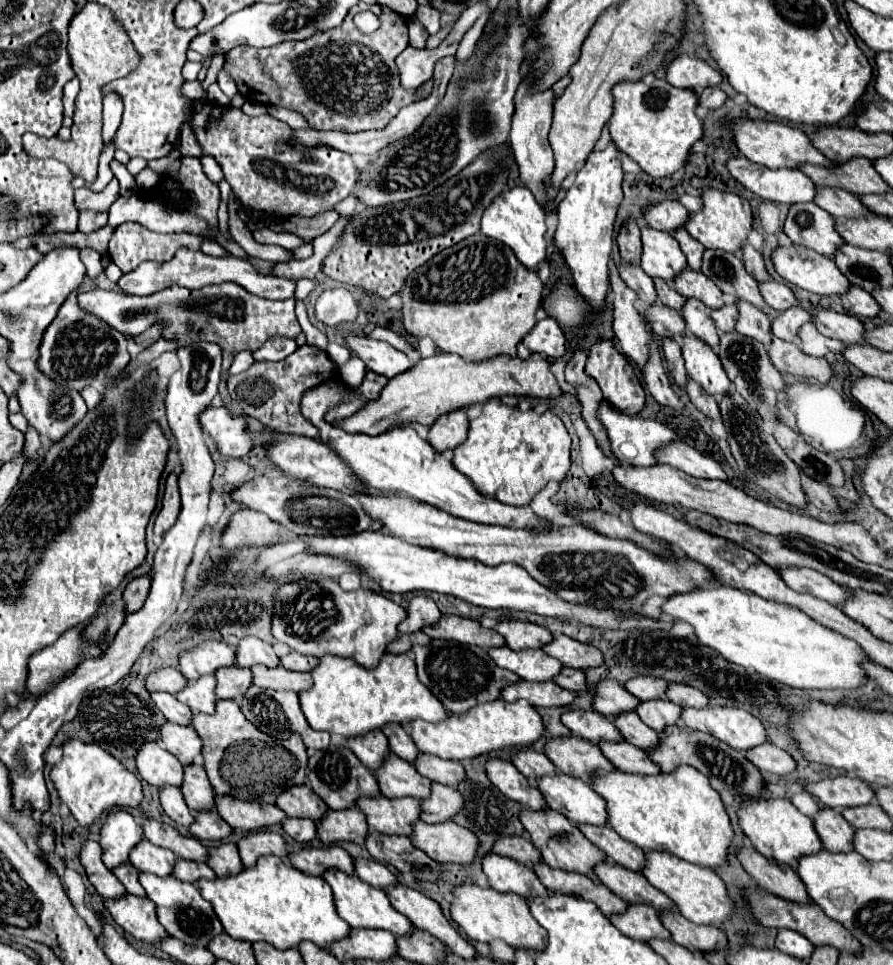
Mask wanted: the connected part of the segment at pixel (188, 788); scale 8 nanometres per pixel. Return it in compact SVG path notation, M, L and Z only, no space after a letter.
M188 764L184 768L184 780L180 792L190 810L212 810L214 808L214 792L206 778L206 770L202 764Z

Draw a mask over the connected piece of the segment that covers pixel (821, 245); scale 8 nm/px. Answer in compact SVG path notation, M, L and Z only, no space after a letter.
M814 202L792 204L784 222L784 232L788 234L792 244L812 248L818 254L830 258L844 242L840 234L834 230L832 216L818 208Z

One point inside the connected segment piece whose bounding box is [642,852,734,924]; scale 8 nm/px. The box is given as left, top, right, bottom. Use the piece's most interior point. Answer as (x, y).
(699, 895)

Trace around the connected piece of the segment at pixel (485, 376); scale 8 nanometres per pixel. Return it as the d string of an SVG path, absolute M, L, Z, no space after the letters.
M436 352L430 358L422 358L408 372L388 380L386 388L376 400L370 400L354 416L346 420L336 420L336 428L348 434L368 434L378 436L390 428L404 424L420 424L430 428L442 414L472 406L476 402L488 402L490 398L502 398L506 394L514 396L534 396L534 398L554 398L562 394L554 374L548 370L546 358L532 354L528 360L496 356L484 362L466 362L458 354Z

